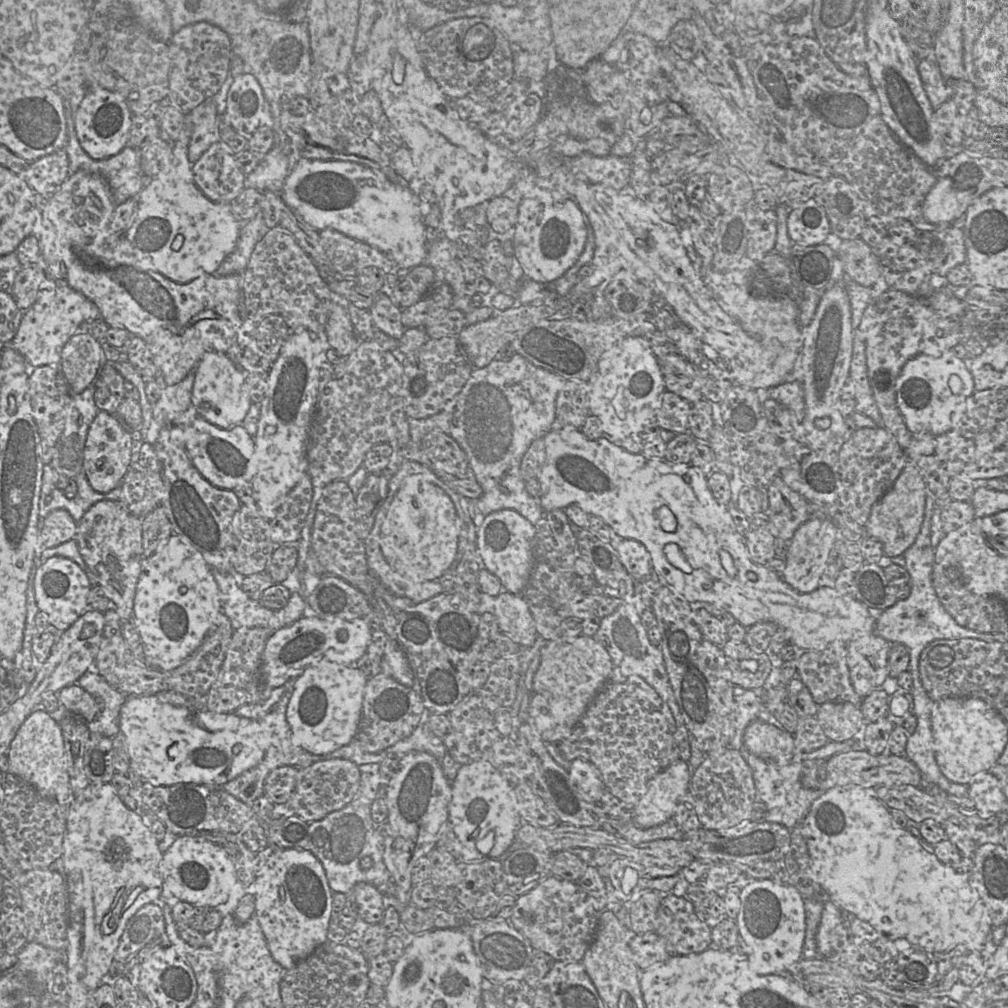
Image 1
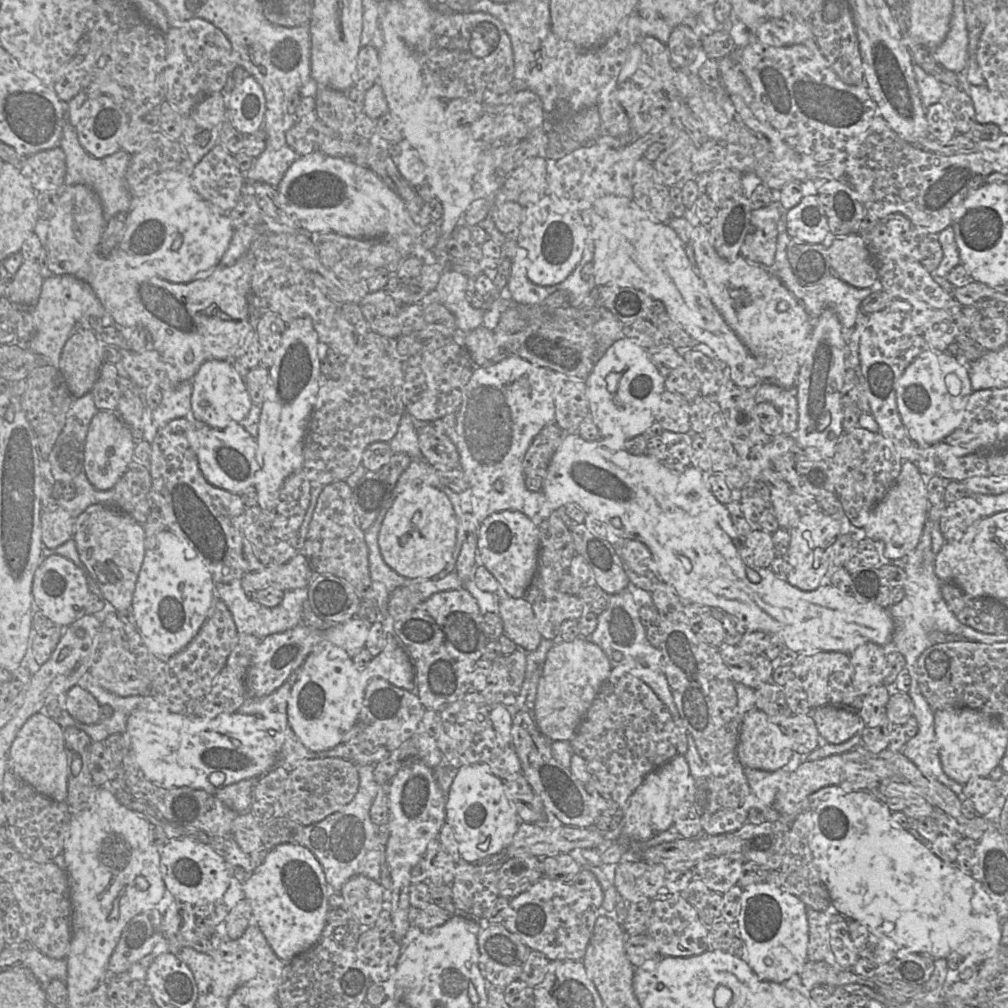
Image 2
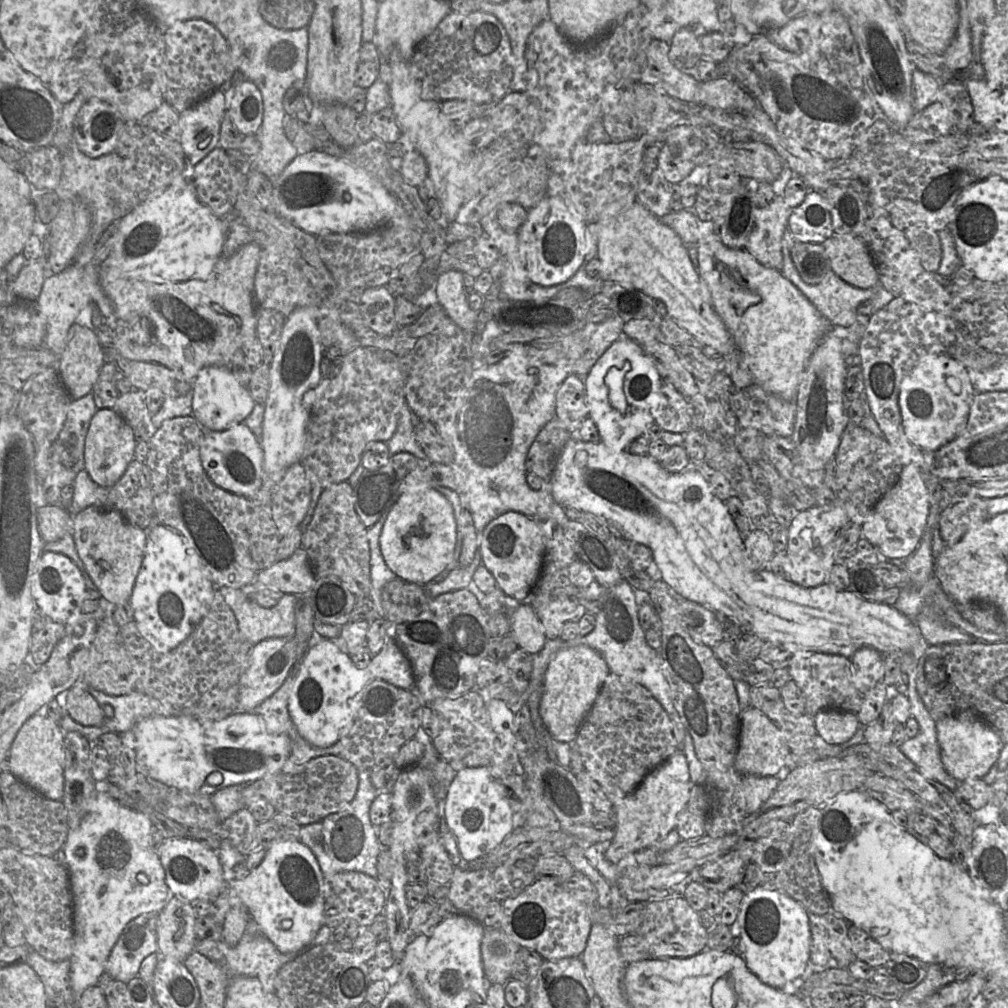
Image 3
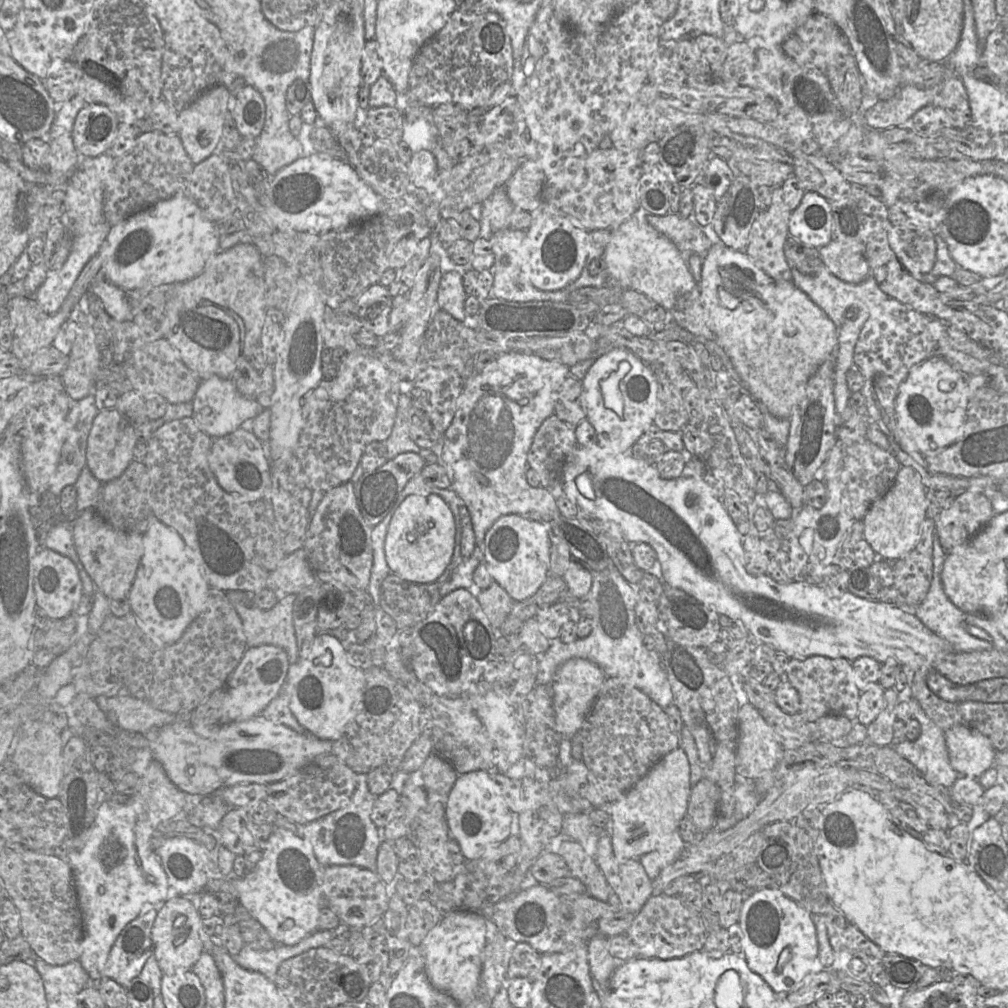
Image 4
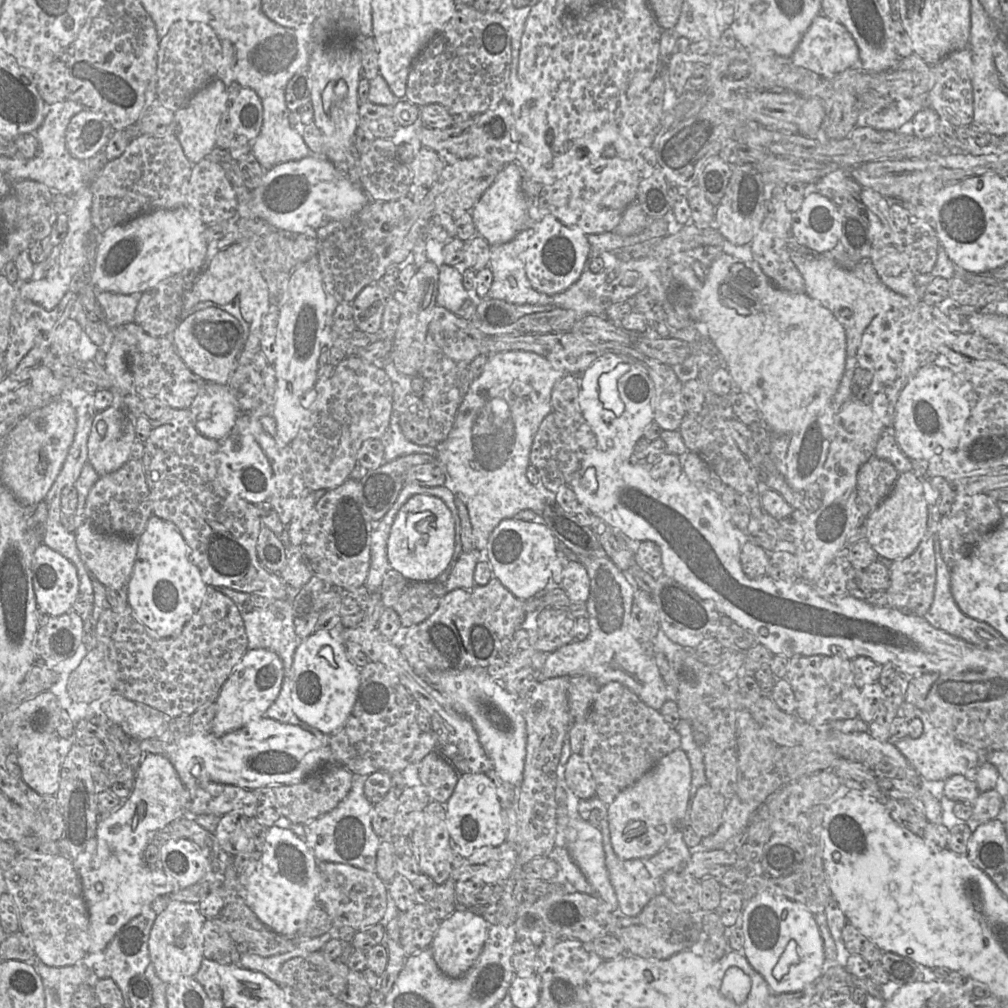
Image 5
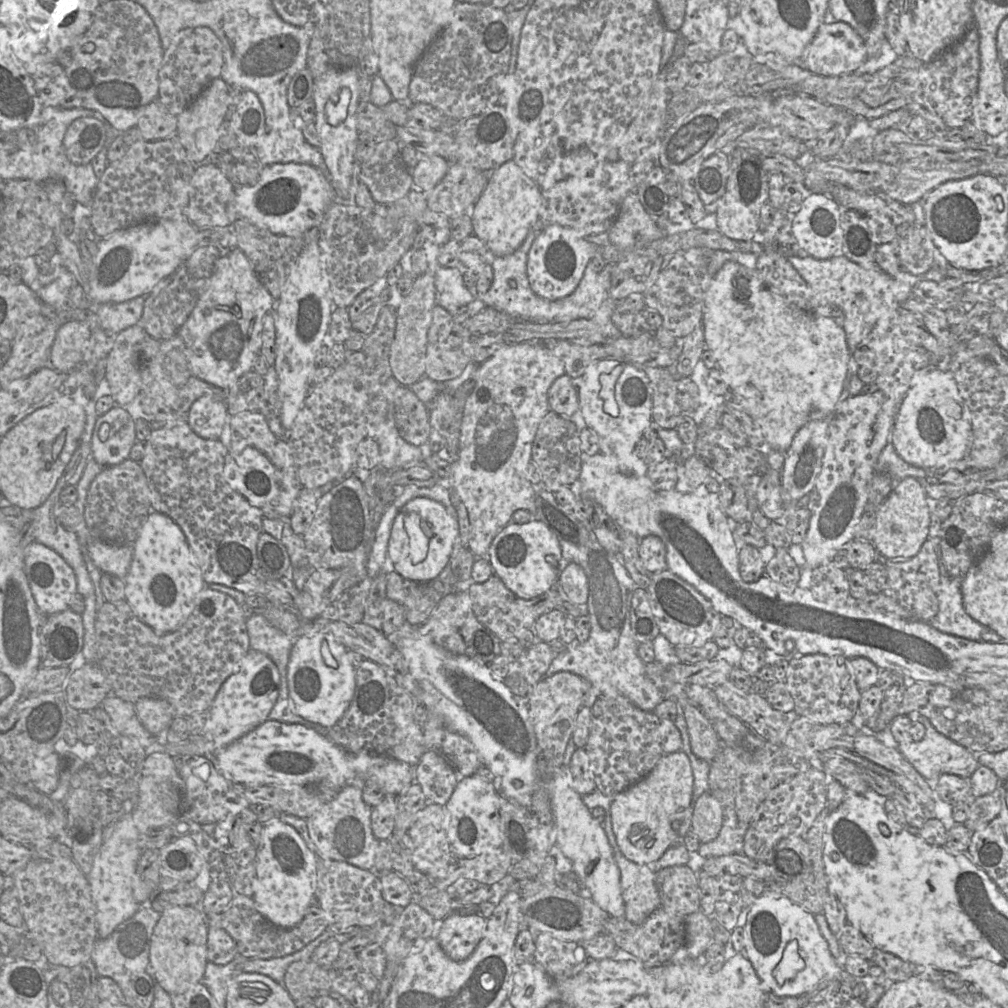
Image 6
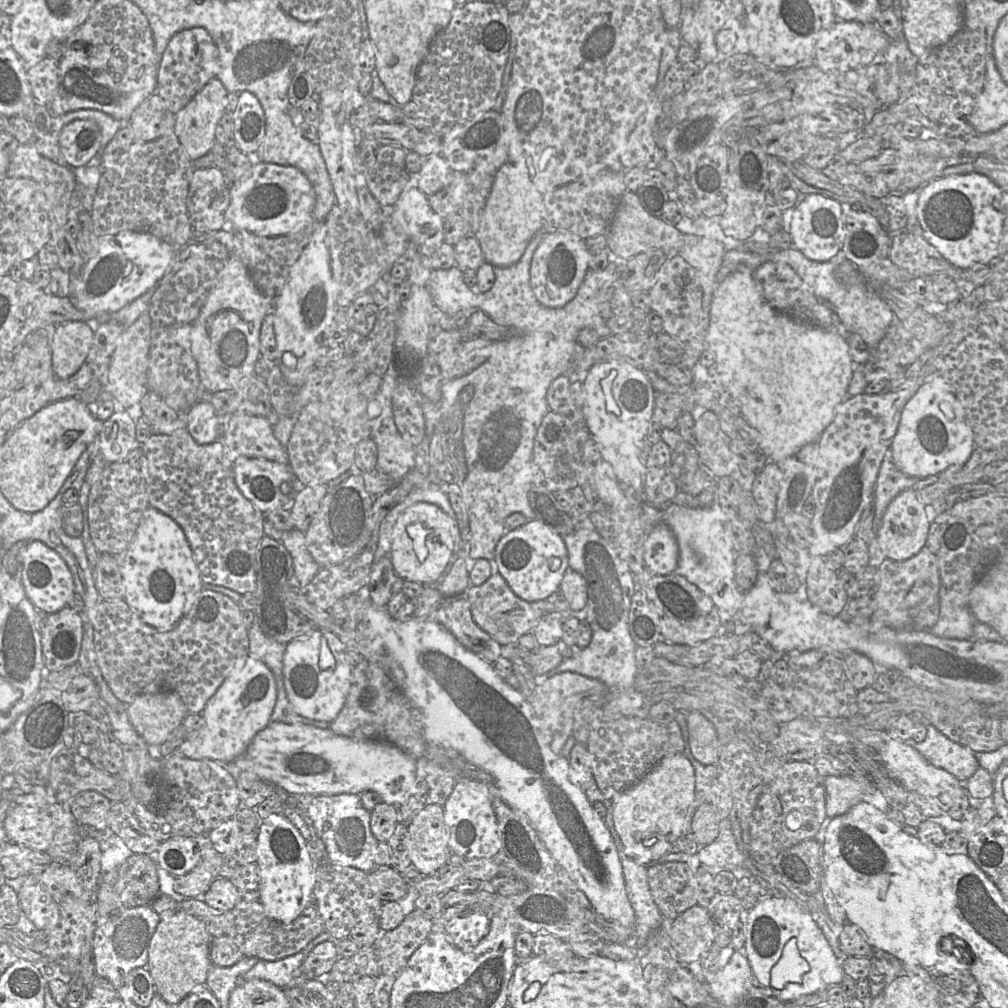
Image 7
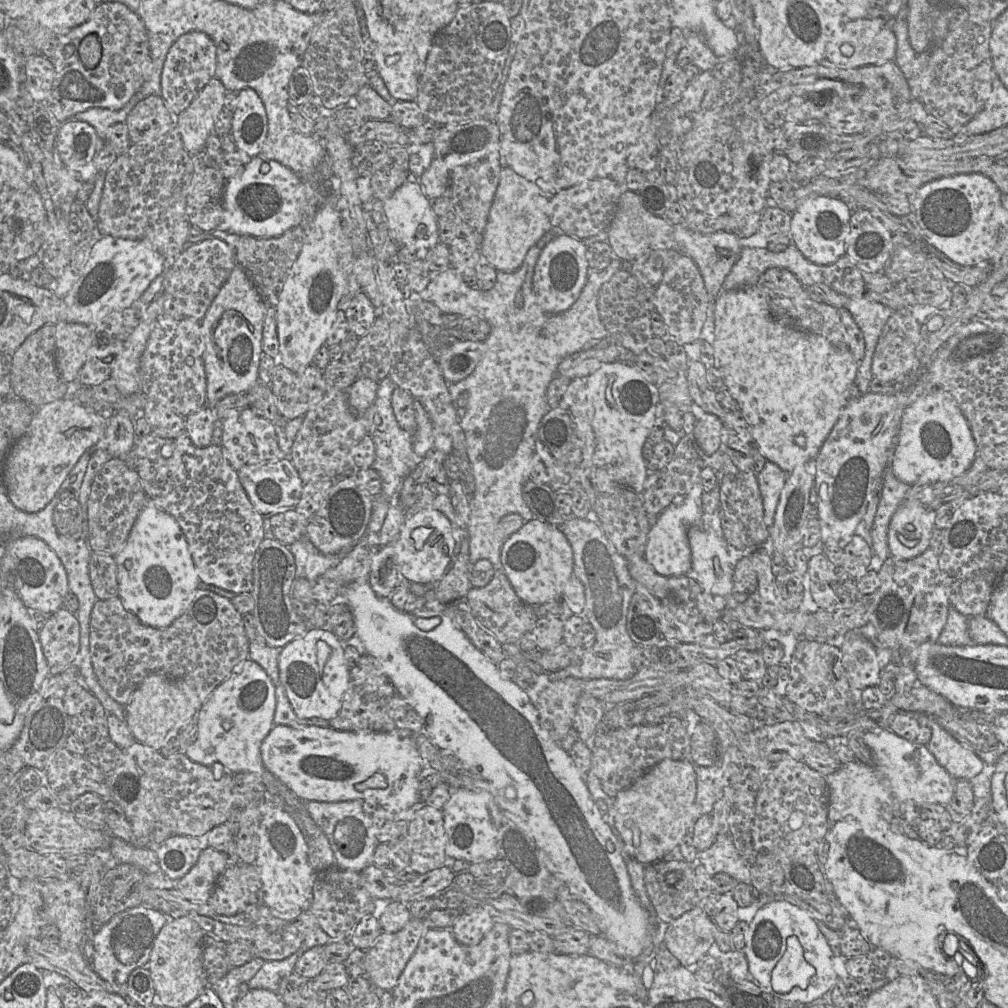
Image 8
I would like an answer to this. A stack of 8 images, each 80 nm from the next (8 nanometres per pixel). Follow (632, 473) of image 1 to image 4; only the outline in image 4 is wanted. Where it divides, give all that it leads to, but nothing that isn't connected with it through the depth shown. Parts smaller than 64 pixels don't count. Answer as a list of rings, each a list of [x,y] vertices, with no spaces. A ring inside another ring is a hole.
[[[595,444],[591,446],[576,446],[572,451],[567,458],[562,472],[561,489],[565,496],[578,508],[595,516],[605,527],[610,527],[611,531],[618,531],[625,541],[649,544],[657,554],[662,572],[662,581],[665,585],[683,590],[699,602],[713,607],[719,615],[726,615],[733,620],[740,621],[756,642],[768,644],[777,652],[783,653],[789,658],[806,658],[812,655],[820,655],[828,658],[845,658],[852,662],[858,657],[869,656],[881,664],[897,663],[900,667],[909,666],[916,671],[923,665],[931,663],[953,650],[944,639],[928,629],[915,614],[903,611],[896,604],[863,599],[849,591],[845,593],[833,593],[823,584],[798,581],[782,583],[774,580],[768,574],[759,576],[750,575],[745,569],[745,557],[742,546],[743,535],[738,532],[721,499],[714,495],[713,490],[706,484],[703,478],[680,476],[674,479],[664,479],[660,477],[654,464],[648,464],[644,459],[636,459],[630,455],[630,451],[629,454],[612,455],[607,450],[603,450]]]

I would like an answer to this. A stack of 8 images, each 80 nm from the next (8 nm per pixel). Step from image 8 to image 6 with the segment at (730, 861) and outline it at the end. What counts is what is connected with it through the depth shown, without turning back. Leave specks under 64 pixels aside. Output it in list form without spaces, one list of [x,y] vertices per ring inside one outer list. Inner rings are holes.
[[[725,807],[724,815],[723,815],[723,823],[718,836],[710,842],[701,843],[697,852],[702,859],[731,855],[731,854],[742,854],[745,832],[746,832],[746,828],[738,820],[734,808]]]

